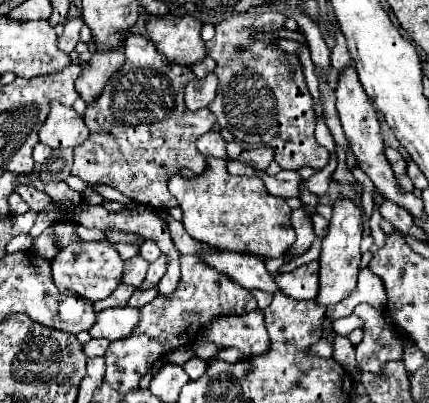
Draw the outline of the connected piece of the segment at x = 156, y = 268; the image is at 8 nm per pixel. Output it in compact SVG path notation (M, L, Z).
M163 255L159 257L159 261L155 261L155 263L151 263L149 265L149 269L147 269L147 275L145 275L145 281L141 283L141 287L139 289L151 289L151 287L157 287L157 283L161 281L161 277L163 277L163 273L165 273L165 269L167 269L167 261L163 261Z

